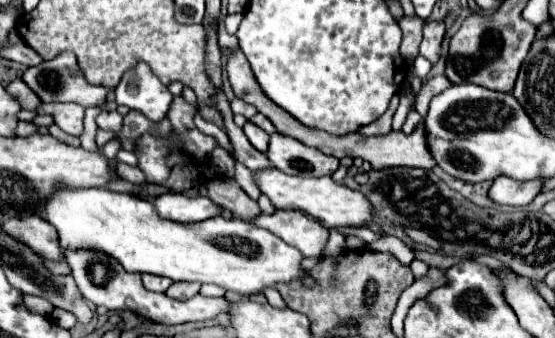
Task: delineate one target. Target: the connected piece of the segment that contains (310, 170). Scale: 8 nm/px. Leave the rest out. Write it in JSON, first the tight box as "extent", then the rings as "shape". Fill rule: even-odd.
{"extent":[266,134,340,176],"shape":[[[272,134],[266,156],[274,168],[292,176],[330,176],[340,166],[338,158],[320,154],[318,150],[304,146],[294,138],[284,138],[282,134]]]}

